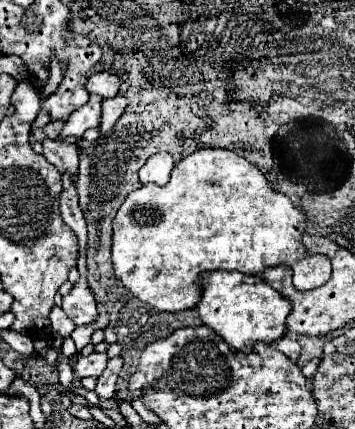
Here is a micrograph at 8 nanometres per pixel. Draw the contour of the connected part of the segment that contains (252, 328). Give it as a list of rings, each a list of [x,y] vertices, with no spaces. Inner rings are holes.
[[[212,271],[200,275],[200,303],[196,311],[206,327],[222,337],[236,351],[252,351],[256,341],[272,343],[284,335],[284,323],[290,313],[290,303],[258,275],[242,275],[228,271]]]

